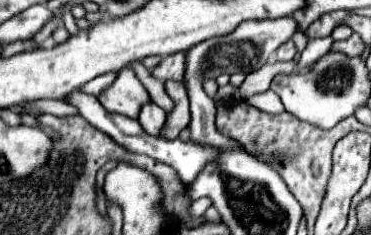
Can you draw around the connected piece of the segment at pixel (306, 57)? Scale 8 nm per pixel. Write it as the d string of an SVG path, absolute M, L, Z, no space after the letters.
M331 36L311 39L305 47L305 51L301 53L301 59L297 63L297 69L303 69L307 65L313 65L317 59L321 59L329 51L329 47L331 47L333 41Z

